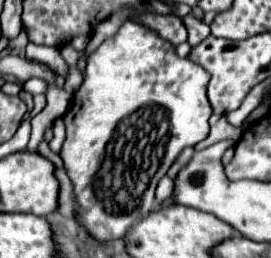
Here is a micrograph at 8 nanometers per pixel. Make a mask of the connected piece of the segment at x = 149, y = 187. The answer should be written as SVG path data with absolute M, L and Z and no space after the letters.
M124 21L118 33L106 39L90 57L84 71L84 83L74 93L68 113L62 117L66 125L66 141L60 157L74 183L78 201L78 221L98 239L110 241L124 237L136 221L146 217L154 207L156 183L166 175L182 149L200 143L210 127L206 89L208 73L180 59L168 41L160 41L150 29L142 29L134 21Z

